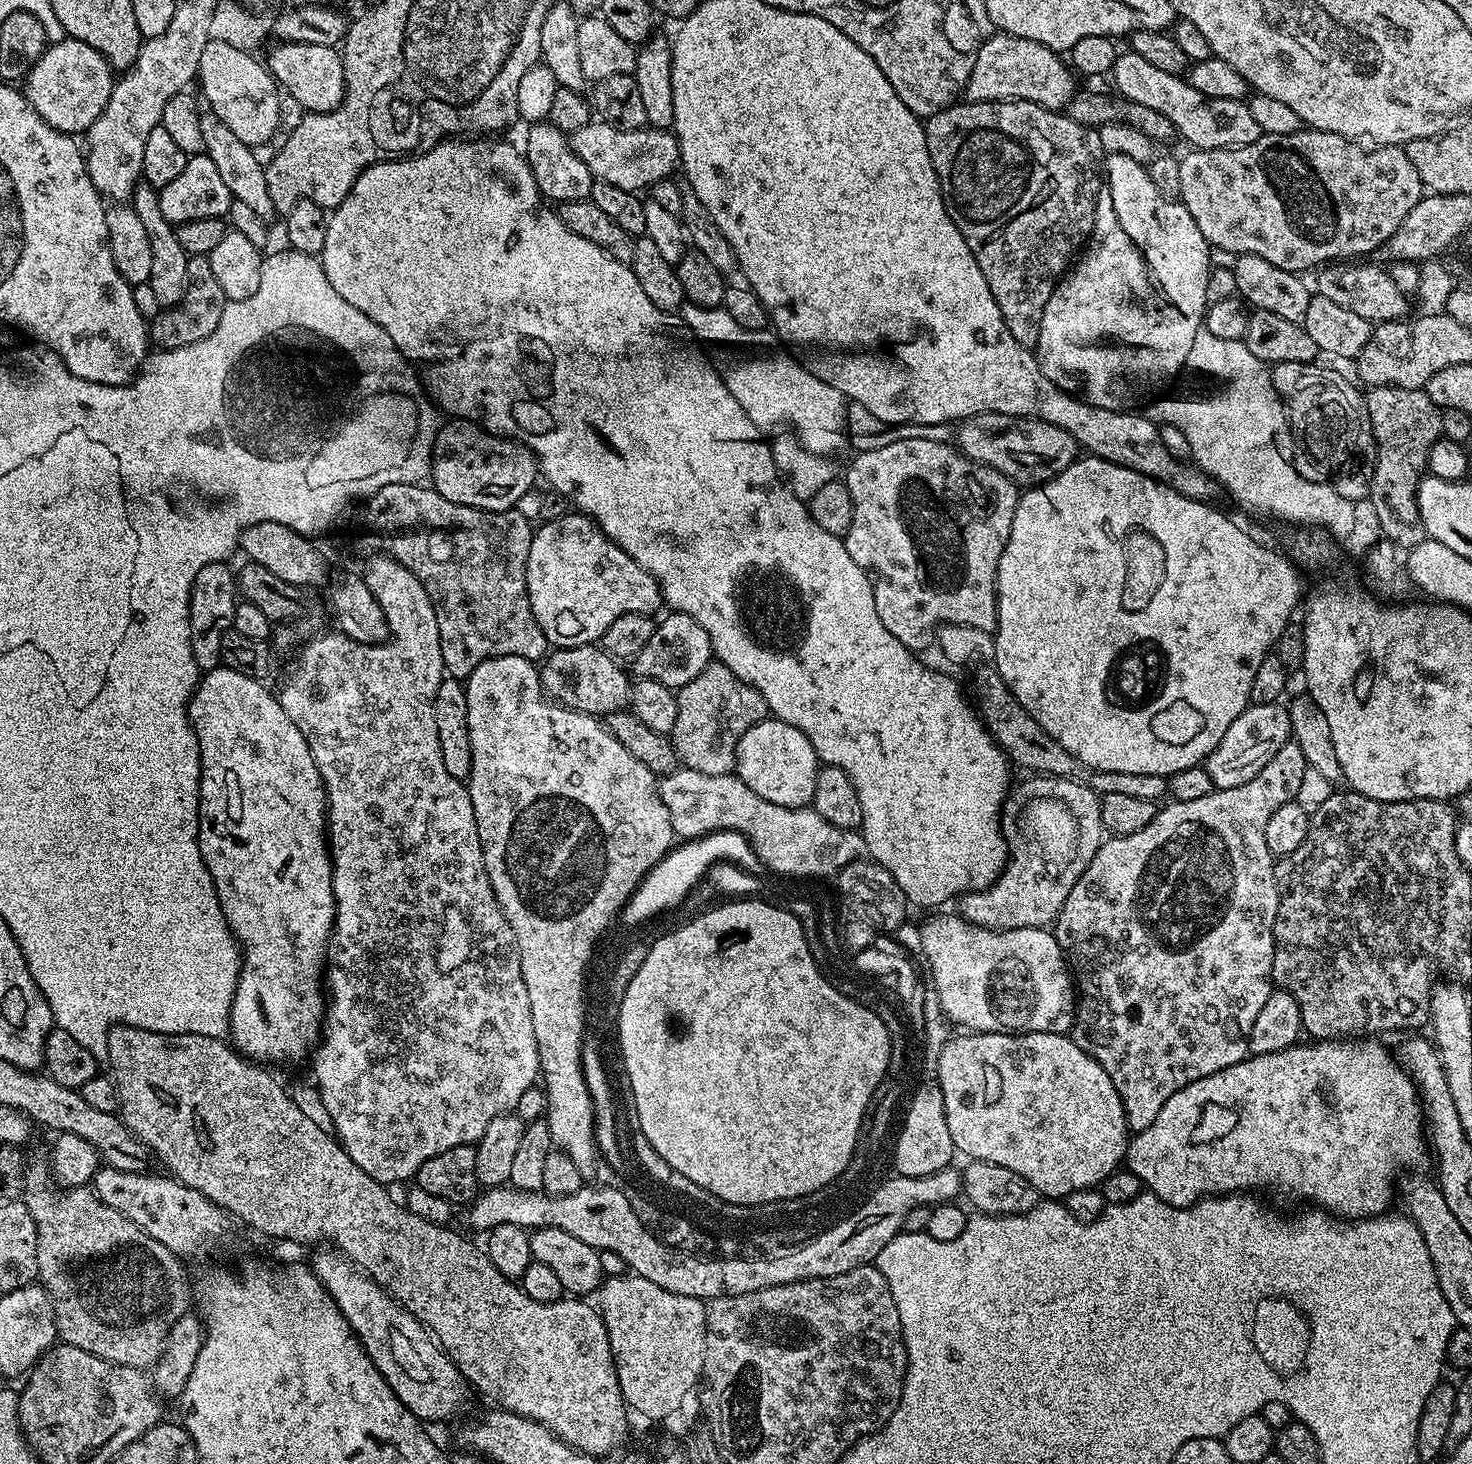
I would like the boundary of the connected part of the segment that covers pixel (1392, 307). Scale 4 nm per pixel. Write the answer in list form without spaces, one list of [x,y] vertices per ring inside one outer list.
[[[1332,262],[1321,267],[1315,273],[1315,295],[1330,298],[1337,306],[1373,322],[1407,317],[1409,297],[1400,289],[1398,282],[1394,282],[1391,271],[1387,267],[1379,268],[1376,264],[1364,263],[1368,262]]]

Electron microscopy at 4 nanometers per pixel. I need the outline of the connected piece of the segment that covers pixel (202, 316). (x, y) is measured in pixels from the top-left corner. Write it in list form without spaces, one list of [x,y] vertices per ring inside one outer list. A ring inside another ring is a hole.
[[[194,256],[188,262],[188,289],[174,308],[165,308],[154,317],[150,324],[150,340],[157,349],[181,348],[194,342],[202,342],[202,338],[210,338],[222,322],[222,310],[225,306],[222,286],[214,278],[214,270],[210,270],[207,256]]]

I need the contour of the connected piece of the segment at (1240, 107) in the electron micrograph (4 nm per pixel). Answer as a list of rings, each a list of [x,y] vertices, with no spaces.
[[[1124,50],[1117,55],[1110,73],[1110,80],[1116,83],[1115,91],[1123,99],[1138,102],[1138,106],[1150,106],[1150,110],[1158,110],[1166,118],[1170,118],[1184,131],[1185,137],[1193,145],[1209,148],[1210,146],[1226,146],[1227,144],[1245,144],[1262,135],[1258,122],[1258,114],[1254,114],[1252,104],[1230,102],[1226,98],[1214,98],[1214,94],[1206,94],[1195,79],[1178,74],[1165,74],[1151,62]]]

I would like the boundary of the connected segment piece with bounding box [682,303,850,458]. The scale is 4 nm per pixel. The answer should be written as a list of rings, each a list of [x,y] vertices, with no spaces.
[[[685,303],[682,309],[684,325],[693,337],[702,345],[705,353],[710,357],[720,373],[722,382],[726,382],[726,390],[734,394],[739,408],[746,410],[746,418],[754,422],[754,426],[761,430],[776,428],[779,424],[789,424],[796,428],[794,435],[807,452],[813,452],[821,458],[835,457],[835,452],[846,448],[846,414],[848,413],[849,400],[834,386],[826,386],[822,378],[818,378],[804,367],[795,355],[771,331],[746,330],[726,314],[723,306],[719,308],[703,308],[697,304]]]

